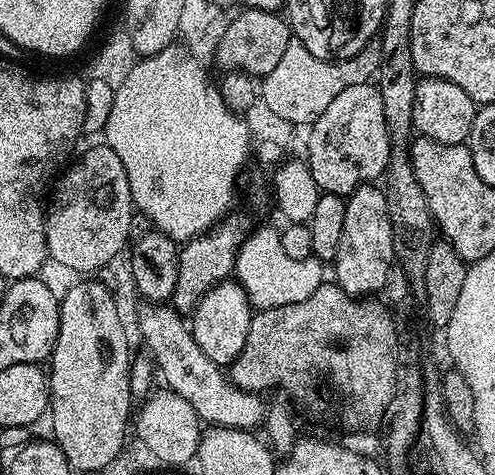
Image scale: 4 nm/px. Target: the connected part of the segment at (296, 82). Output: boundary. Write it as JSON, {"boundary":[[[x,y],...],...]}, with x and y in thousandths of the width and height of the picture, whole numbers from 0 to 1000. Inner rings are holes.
{"boundary":[[[756,76],[727,112],[693,126],[655,126],[632,120],[610,88],[588,80],[564,135],[549,154],[531,160],[525,202],[560,244],[594,263],[626,263],[663,225],[689,189],[705,181],[749,173],[764,156],[774,124],[770,76]]]}

